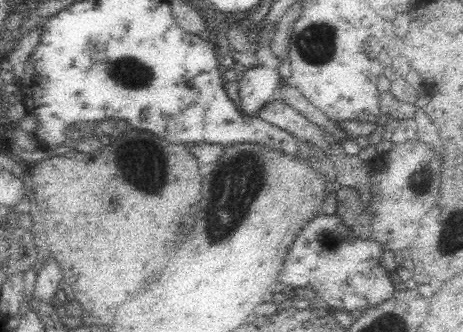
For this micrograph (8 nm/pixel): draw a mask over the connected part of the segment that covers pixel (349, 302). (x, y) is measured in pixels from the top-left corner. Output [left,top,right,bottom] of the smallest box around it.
[278,214,395,313]

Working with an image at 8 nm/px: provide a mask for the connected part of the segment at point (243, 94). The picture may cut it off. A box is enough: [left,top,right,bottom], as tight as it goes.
[238,45,282,116]

